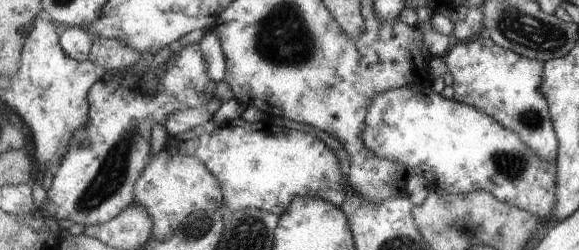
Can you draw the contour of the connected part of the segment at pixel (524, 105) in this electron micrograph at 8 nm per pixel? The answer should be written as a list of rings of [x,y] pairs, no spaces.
[[[487,33],[476,40],[461,42],[445,56],[454,78],[453,99],[475,106],[505,124],[505,127],[518,131],[525,143],[543,159],[556,161],[560,143],[548,99],[542,91],[546,62],[498,46]]]

